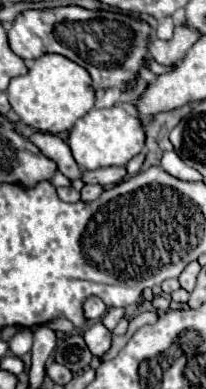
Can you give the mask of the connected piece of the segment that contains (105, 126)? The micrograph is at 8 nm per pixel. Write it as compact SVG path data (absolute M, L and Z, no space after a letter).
M120 105L108 109L90 109L84 117L80 117L70 131L68 145L80 169L102 169L112 165L126 165L134 155L138 155L144 147L144 127L140 119L126 111Z

